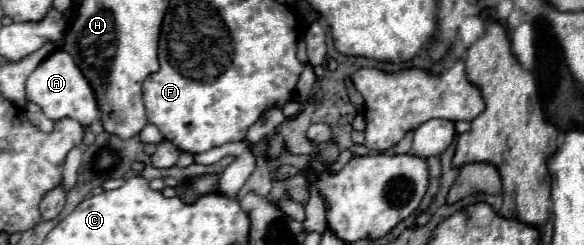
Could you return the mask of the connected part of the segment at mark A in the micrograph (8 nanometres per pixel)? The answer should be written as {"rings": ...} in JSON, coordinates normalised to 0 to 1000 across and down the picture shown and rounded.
{"rings":[[[94,204],[91,220],[84,220],[77,253],[70,253],[70,269],[63,269],[46,318],[46,408],[70,433],[74,465],[91,498],[118,473],[142,514],[152,514],[170,482],[166,408],[159,400],[152,343],[146,335],[146,318],[139,318],[139,286],[132,286],[125,237],[118,237],[118,220],[111,220],[108,204]]]}

